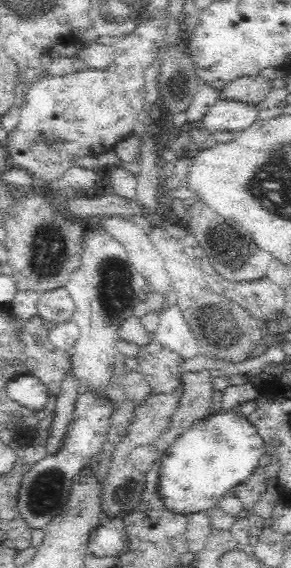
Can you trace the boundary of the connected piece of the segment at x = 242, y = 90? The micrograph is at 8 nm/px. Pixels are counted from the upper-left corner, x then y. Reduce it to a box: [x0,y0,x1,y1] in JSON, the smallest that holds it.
[218,76,272,107]

